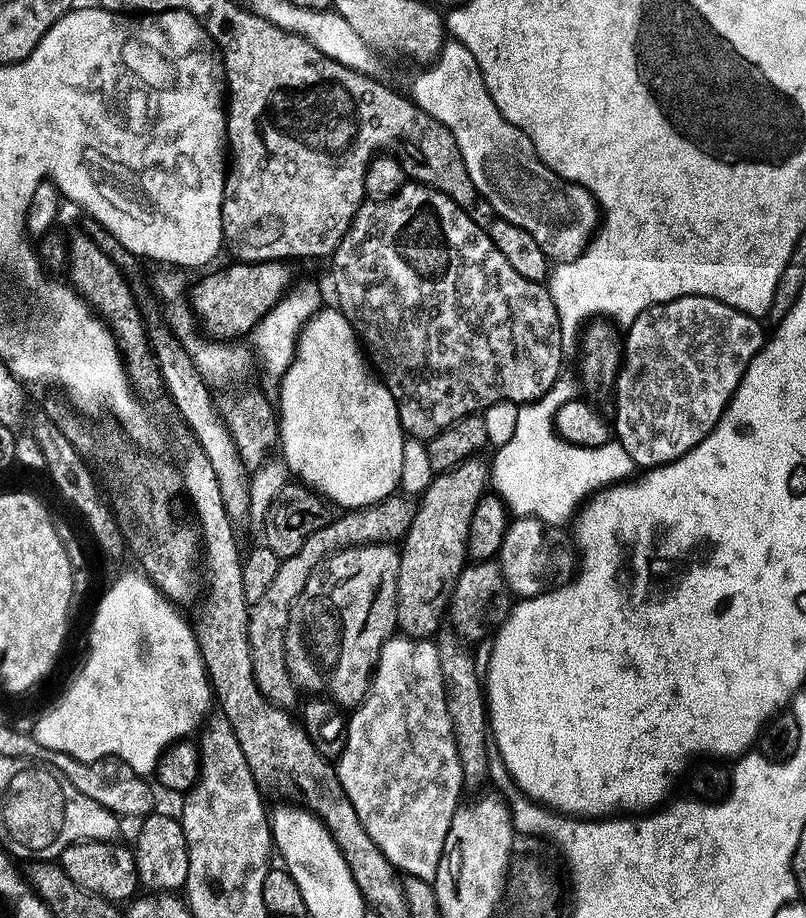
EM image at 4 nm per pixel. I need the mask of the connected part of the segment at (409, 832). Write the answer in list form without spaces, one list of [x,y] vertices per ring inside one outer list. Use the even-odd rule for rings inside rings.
[[[396,634],[382,646],[368,692],[347,717],[345,746],[334,760],[334,767],[350,806],[354,806],[378,850],[404,876],[432,882],[451,819],[462,803],[460,791],[466,788],[466,781],[454,742],[450,710],[446,710],[442,666],[431,639],[415,640],[413,636]]]

